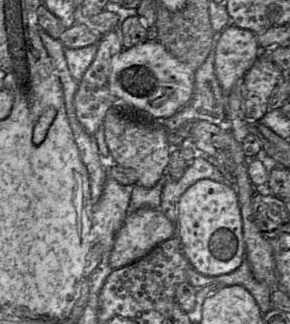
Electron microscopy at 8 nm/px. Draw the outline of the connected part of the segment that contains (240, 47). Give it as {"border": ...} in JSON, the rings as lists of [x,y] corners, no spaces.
{"border":[[[229,24],[219,33],[214,66],[224,94],[244,78],[263,50],[250,30]]]}

